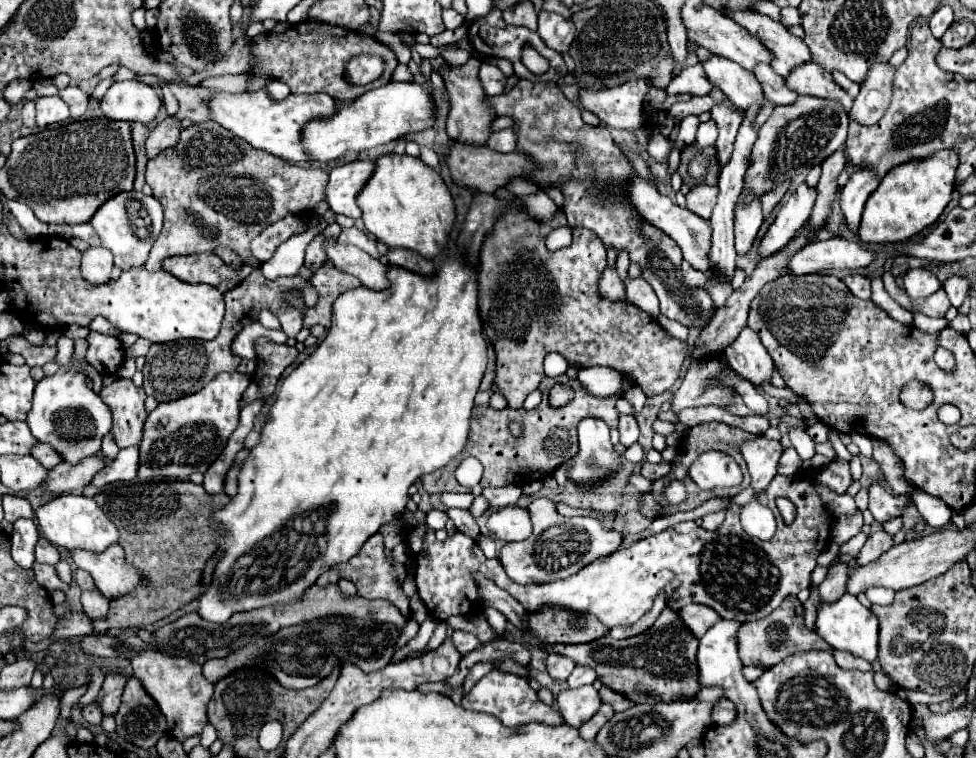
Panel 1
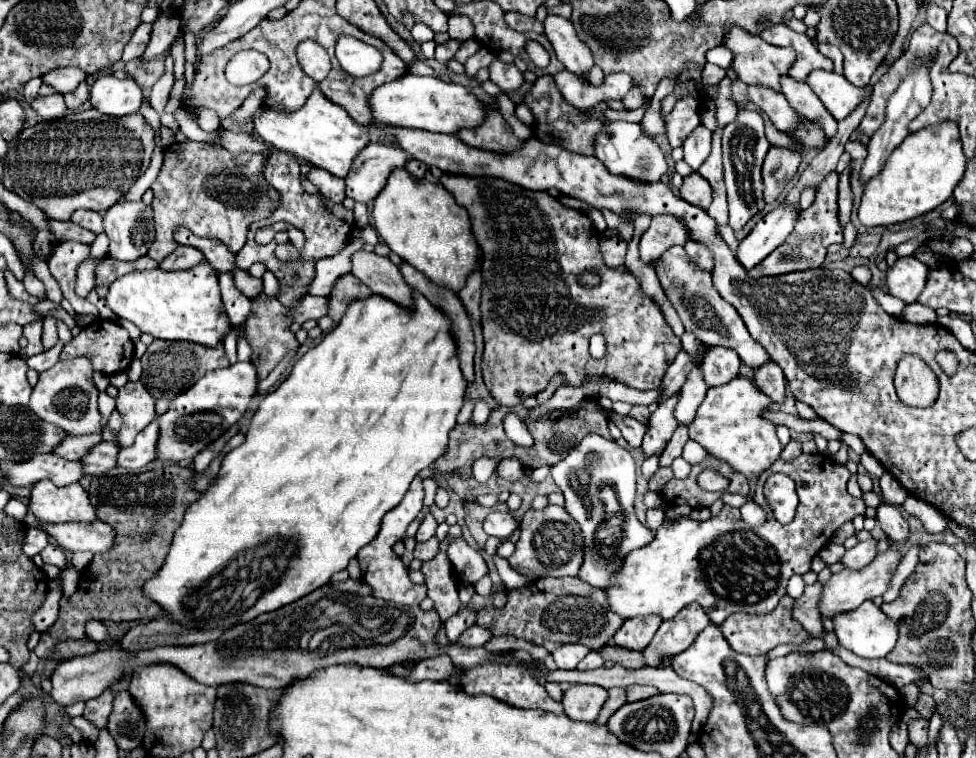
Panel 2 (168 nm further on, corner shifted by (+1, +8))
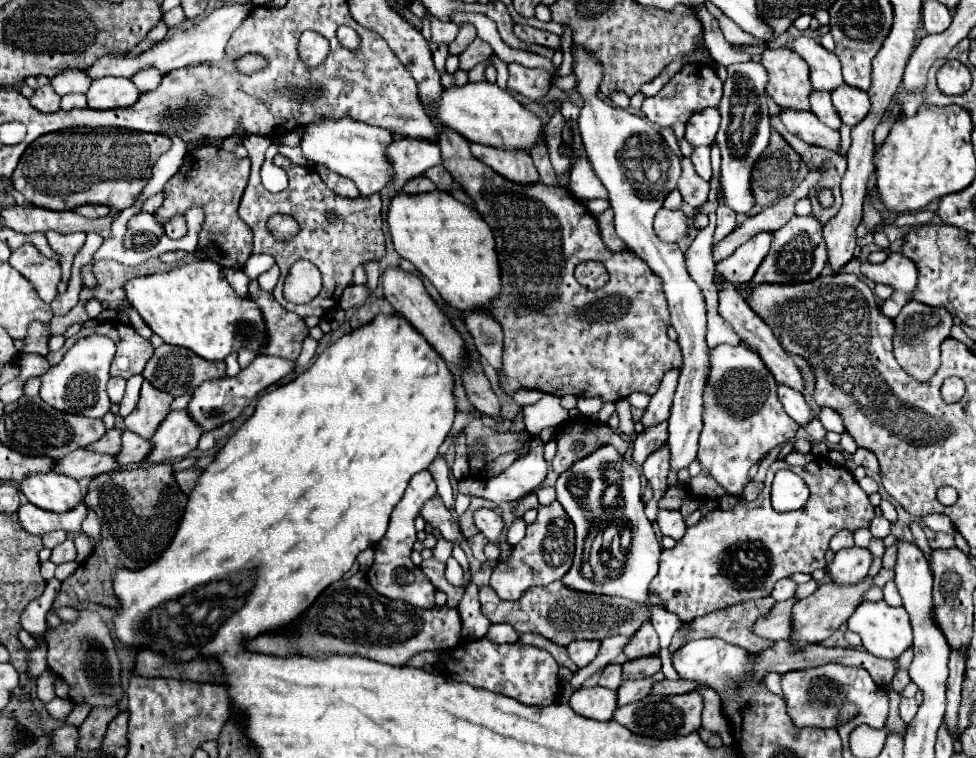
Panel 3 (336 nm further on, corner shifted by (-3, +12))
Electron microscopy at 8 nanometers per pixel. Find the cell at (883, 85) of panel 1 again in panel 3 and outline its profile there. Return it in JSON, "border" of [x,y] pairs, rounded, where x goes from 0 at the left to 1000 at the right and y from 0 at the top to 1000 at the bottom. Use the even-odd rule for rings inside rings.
{"border":[[[841,222],[831,224],[825,232],[825,237],[808,259],[804,259],[800,266],[782,274],[774,285],[767,285],[759,298],[755,298],[747,311],[743,311],[743,317],[739,317],[739,322],[731,325],[731,343],[739,346],[739,343],[747,340],[759,322],[763,322],[769,311],[774,311],[774,309],[778,309],[782,303],[794,306],[796,301],[804,298],[808,293],[808,288],[815,285],[815,269],[817,269],[817,264],[827,261],[829,251],[833,245],[837,245],[837,237],[841,237]]]}

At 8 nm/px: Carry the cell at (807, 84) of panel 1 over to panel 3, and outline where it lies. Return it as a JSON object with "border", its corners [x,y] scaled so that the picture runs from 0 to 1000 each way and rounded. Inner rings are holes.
{"border":[[[868,111],[858,116],[858,121],[851,121],[851,132],[853,132],[853,140],[858,142],[864,164],[868,164],[868,166],[876,166],[890,148],[888,121],[882,121],[878,116],[868,116]]]}

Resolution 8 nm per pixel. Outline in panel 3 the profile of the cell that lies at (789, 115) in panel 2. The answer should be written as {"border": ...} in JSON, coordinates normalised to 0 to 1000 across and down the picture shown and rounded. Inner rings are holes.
{"border":[[[802,142],[798,156],[804,164],[804,169],[810,177],[819,179],[821,185],[835,190],[835,193],[849,195],[853,201],[860,198],[860,174],[841,164],[841,158],[833,153],[833,148],[804,148]]]}

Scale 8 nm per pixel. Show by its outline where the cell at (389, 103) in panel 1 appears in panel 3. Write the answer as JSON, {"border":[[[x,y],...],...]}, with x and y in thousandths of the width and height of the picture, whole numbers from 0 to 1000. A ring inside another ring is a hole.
{"border":[[[478,108],[476,113],[454,116],[450,135],[433,137],[438,153],[446,156],[450,164],[464,169],[481,187],[493,187],[507,195],[544,195],[554,172],[554,158],[538,145],[519,119],[513,119],[509,111],[501,108]]]}

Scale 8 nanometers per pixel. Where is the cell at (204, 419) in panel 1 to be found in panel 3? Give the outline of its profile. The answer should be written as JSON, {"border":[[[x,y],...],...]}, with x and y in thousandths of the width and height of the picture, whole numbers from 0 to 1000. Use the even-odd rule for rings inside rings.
{"border":[[[269,467],[261,470],[259,478],[253,485],[249,485],[243,496],[228,496],[222,501],[212,501],[210,507],[206,507],[206,512],[200,512],[198,525],[192,536],[192,544],[198,551],[198,557],[206,565],[206,570],[210,573],[218,565],[224,565],[224,559],[241,554],[257,533],[257,528],[265,520],[265,515],[276,512],[278,507],[294,496],[300,485],[302,480],[298,475],[290,475],[284,470],[269,470]]]}

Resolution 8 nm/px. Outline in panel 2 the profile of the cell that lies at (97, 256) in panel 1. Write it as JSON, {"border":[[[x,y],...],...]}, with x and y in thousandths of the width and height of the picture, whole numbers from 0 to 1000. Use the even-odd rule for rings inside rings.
{"border":[[[87,343],[79,356],[79,391],[87,393],[97,380],[97,351],[101,343]]]}

